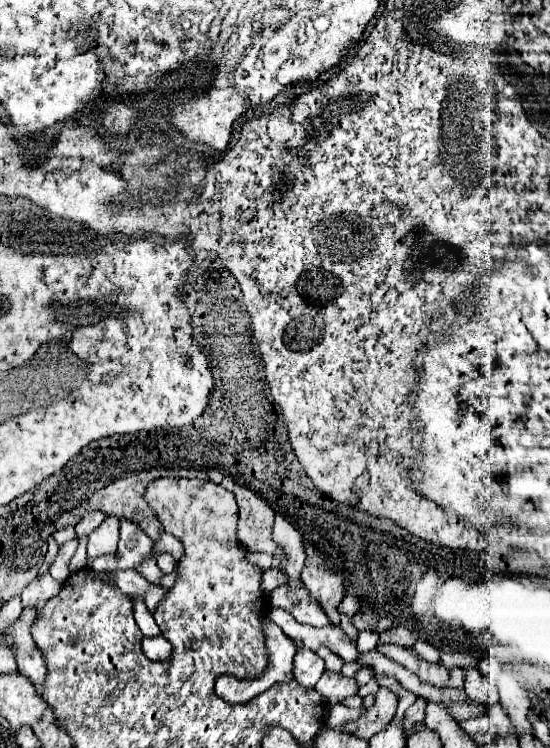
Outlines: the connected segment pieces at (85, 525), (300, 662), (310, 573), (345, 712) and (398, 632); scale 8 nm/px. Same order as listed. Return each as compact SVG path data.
M92 512L92 514L86 514L78 524L76 524L76 536L78 538L84 538L88 536L94 528L100 526L100 522L104 522L104 514L102 512Z
M304 648L294 656L294 678L302 686L314 688L314 684L320 680L322 674L324 674L324 660L316 652Z
M308 542L306 546L306 568L302 572L302 582L308 588L308 592L312 594L314 600L318 600L318 604L322 606L322 610L326 612L326 616L330 618L330 622L334 626L340 624L340 614L338 614L338 606L344 598L344 588L342 588L342 576L336 576L336 570L328 568L322 554L310 546Z
M334 704L334 706L330 706L330 708L328 708L328 718L326 718L326 724L330 724L332 728L346 726L346 724L356 722L362 714L364 714L364 708L352 710L352 708L346 708L344 704Z
M392 628L380 636L380 644L398 644L404 648L412 648L416 642L416 634L406 628Z

